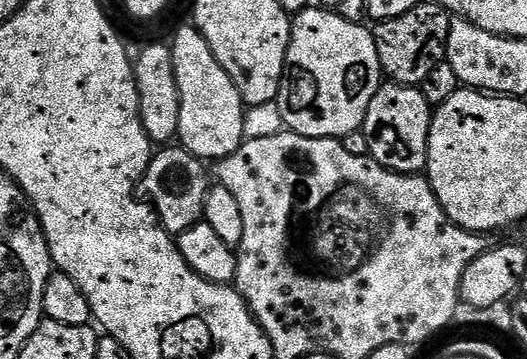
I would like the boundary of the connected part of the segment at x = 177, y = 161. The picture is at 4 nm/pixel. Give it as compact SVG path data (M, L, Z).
M164 147L153 156L138 186L138 197L141 202L150 202L160 225L168 233L178 235L202 220L210 190L210 173L204 169L207 169L205 162L183 147Z

